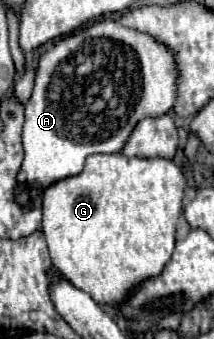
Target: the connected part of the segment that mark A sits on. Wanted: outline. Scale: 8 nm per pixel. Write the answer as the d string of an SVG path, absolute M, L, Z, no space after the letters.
M97 21L91 27L73 33L53 49L49 49L37 67L35 89L25 105L25 125L23 125L23 149L25 159L19 173L23 187L19 189L17 201L27 201L27 183L45 189L47 185L77 175L83 171L85 159L95 153L119 153L127 141L133 127L145 117L157 117L167 113L175 103L175 61L171 51L157 43L151 35L127 29L115 21Z

